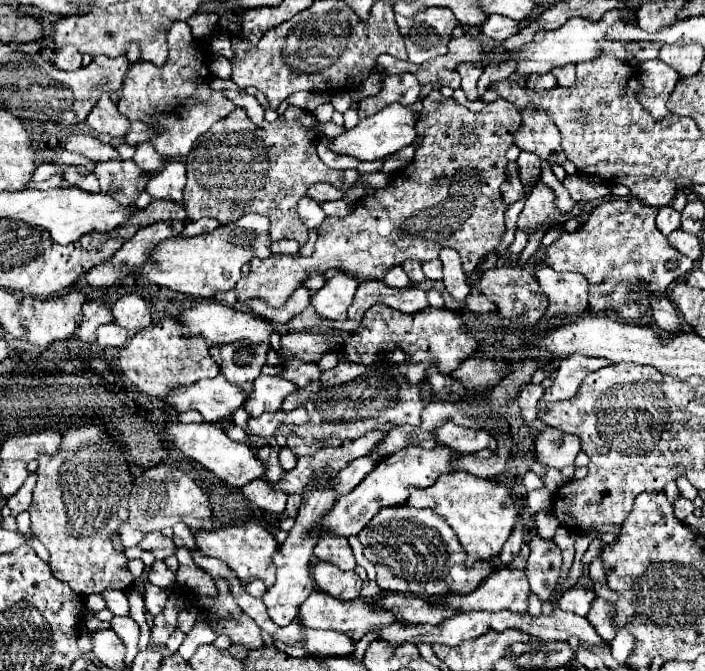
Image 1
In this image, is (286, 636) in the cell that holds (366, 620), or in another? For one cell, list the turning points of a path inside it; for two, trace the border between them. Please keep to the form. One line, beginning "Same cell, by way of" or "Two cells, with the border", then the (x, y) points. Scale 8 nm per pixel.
Two cells, with the border (304, 626), (305, 628), (313, 630), (333, 629), (336, 631), (342, 631), (342, 633), (354, 635), (354, 637), (358, 639)

